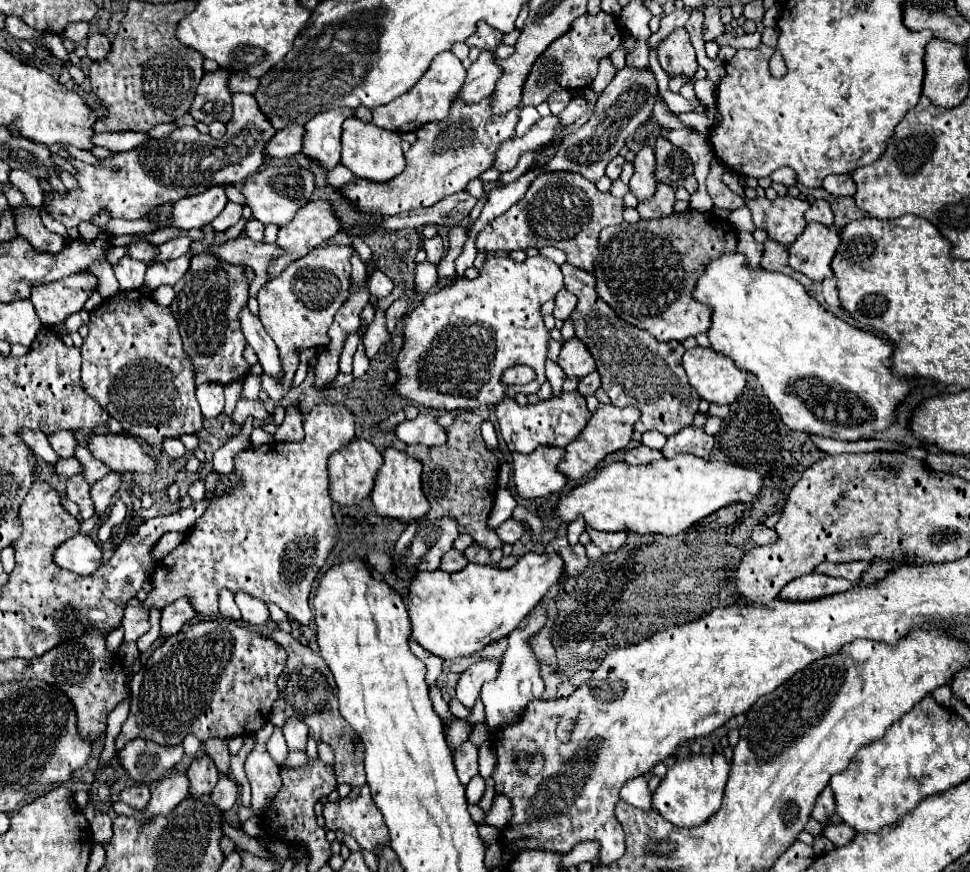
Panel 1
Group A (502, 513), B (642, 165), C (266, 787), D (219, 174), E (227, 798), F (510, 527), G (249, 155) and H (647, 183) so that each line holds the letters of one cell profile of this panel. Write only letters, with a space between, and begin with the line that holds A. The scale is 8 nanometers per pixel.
A
B H
C
D G
E
F

